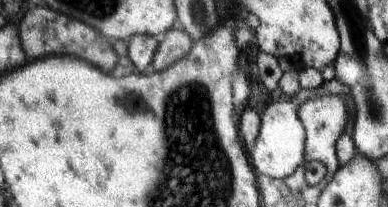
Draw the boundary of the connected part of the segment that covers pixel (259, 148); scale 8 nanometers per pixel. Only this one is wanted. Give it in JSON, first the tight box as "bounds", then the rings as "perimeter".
{"bounds":[249,102,306,179],"perimeter":[[[273,102],[260,116],[260,128],[253,149],[249,153],[249,161],[257,174],[265,174],[270,178],[285,179],[293,175],[304,163],[304,143],[306,131],[297,115],[298,103]]]}

